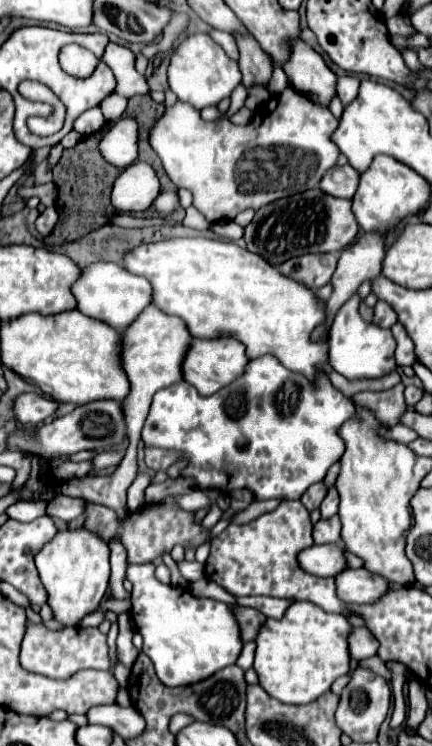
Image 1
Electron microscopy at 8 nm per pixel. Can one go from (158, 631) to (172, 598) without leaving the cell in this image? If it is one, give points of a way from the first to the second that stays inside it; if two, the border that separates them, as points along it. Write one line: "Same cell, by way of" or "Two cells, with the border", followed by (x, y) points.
Same cell, by way of (167, 615)

